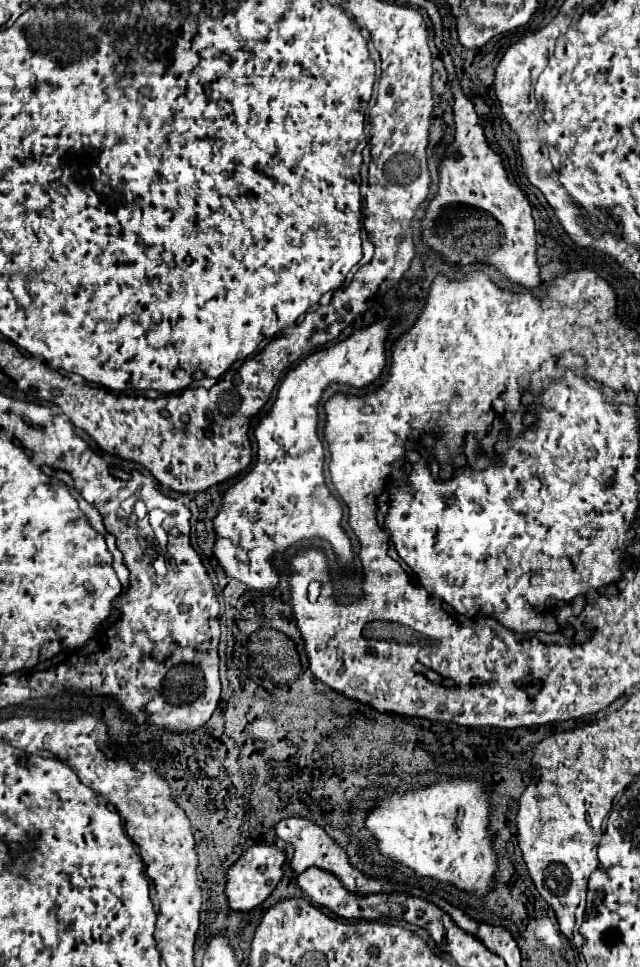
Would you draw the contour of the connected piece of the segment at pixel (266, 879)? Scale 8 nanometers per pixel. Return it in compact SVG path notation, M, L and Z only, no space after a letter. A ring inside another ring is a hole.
M257 844L251 846L231 868L229 868L229 880L227 880L227 900L229 906L233 910L253 910L255 906L259 906L261 902L265 902L265 898L275 890L275 886L281 882L283 878L283 864L287 860L287 854L283 850L279 850L275 844Z

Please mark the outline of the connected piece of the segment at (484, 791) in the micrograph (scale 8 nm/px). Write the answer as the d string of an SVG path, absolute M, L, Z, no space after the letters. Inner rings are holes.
M441 776L439 784L429 788L421 788L405 794L391 794L385 800L379 800L377 808L367 816L367 828L377 838L377 846L383 856L389 856L421 876L431 876L441 882L455 884L457 888L467 890L469 894L483 896L493 888L493 874L497 870L497 860L491 844L491 836L487 832L489 824L489 788L479 780L463 780L463 778L447 778Z

